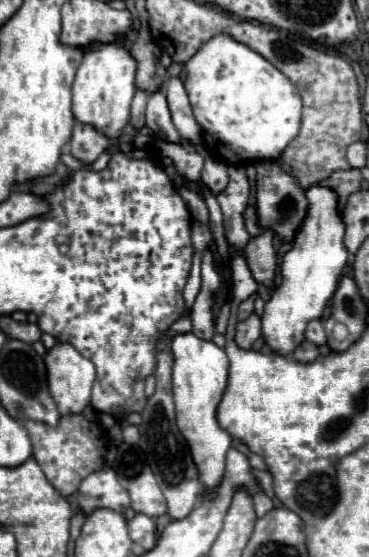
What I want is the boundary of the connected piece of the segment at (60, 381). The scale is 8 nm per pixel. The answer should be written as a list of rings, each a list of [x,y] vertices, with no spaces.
[[[59,343],[47,353],[45,365],[47,365],[49,393],[55,399],[59,413],[61,415],[83,413],[83,409],[89,407],[89,403],[91,403],[91,389],[93,389],[93,381],[95,381],[95,365],[93,365],[93,361],[83,357],[73,345]]]

